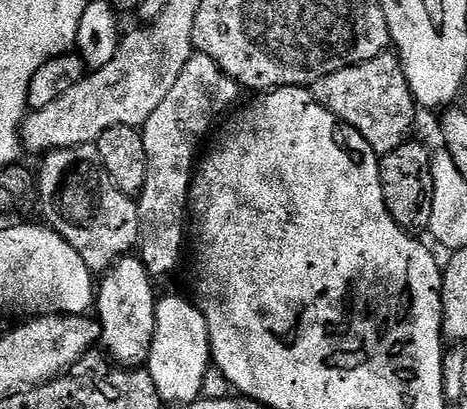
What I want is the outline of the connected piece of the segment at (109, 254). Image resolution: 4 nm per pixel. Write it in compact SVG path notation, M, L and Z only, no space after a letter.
M96 147L60 148L57 152L44 153L41 173L35 176L35 192L41 195L41 212L44 223L63 239L83 258L83 262L94 274L104 274L118 260L130 255L138 247L141 238L141 223L134 197L125 196L113 185L107 170L101 164Z

